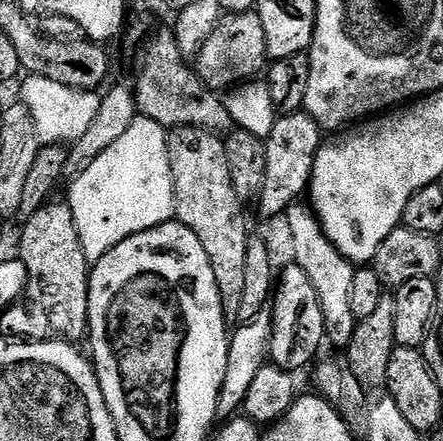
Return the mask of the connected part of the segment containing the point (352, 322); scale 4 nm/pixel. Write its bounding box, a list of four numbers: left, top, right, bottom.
[285,203,357,350]

